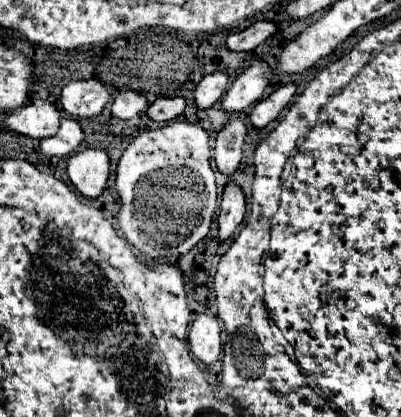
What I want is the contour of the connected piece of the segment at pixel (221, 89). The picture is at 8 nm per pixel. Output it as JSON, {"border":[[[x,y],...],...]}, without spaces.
{"border":[[[214,72],[214,74],[204,76],[194,90],[196,108],[206,110],[212,104],[216,104],[224,96],[226,86],[228,86],[228,74],[226,72]]]}

